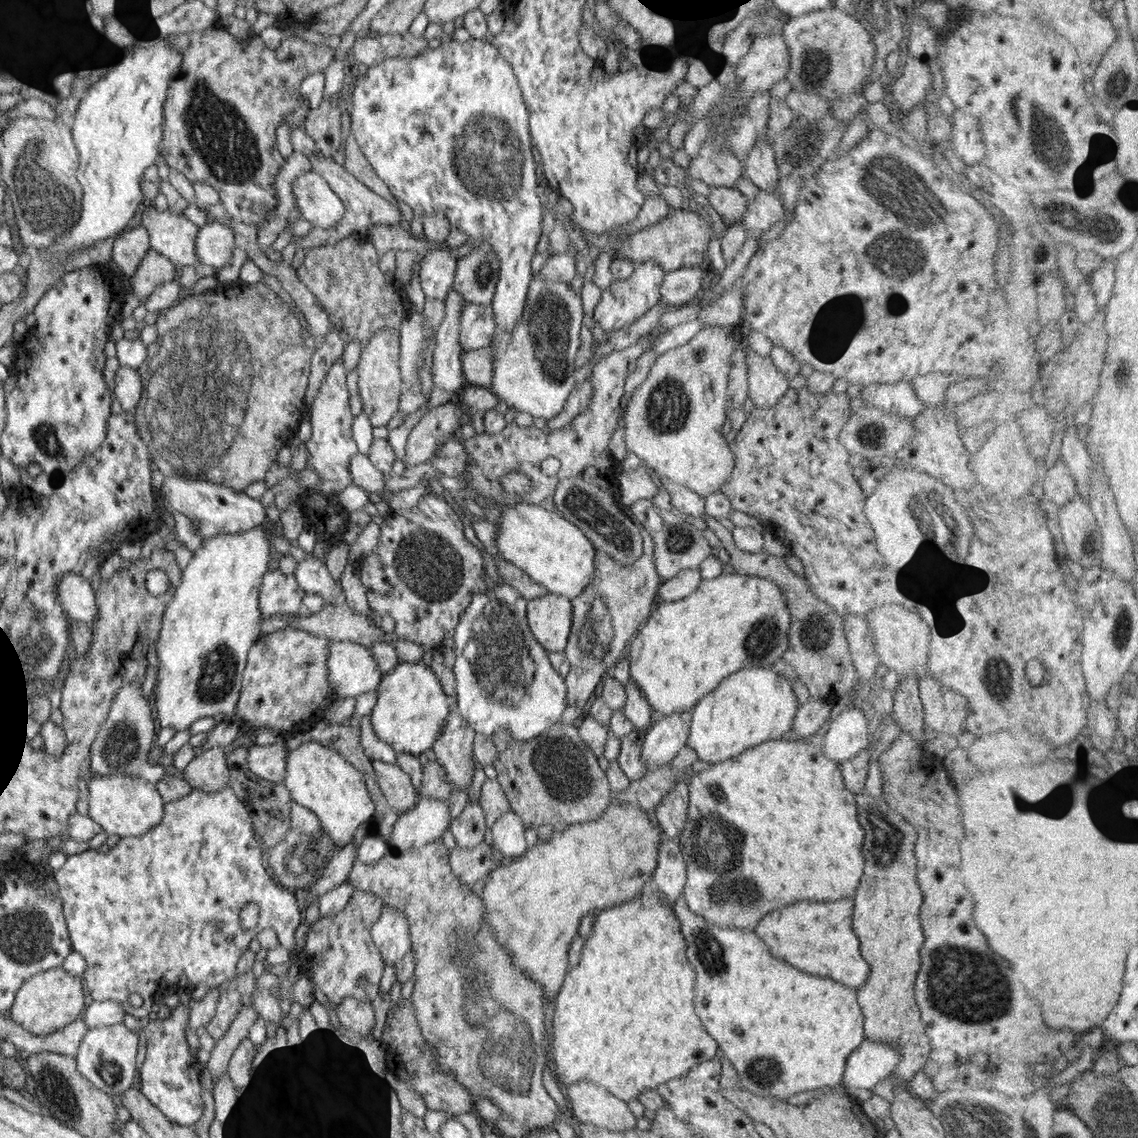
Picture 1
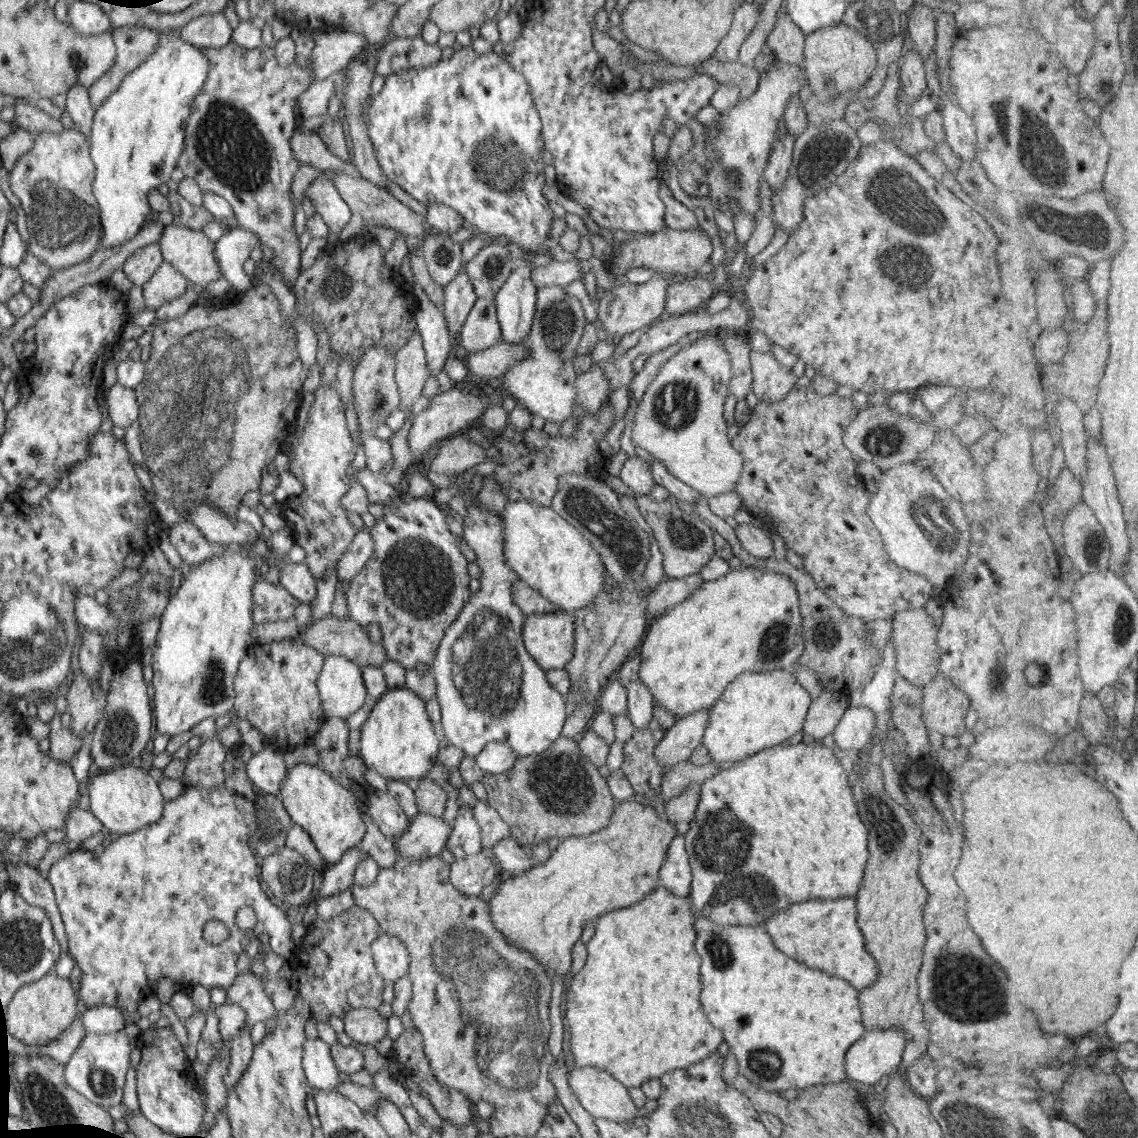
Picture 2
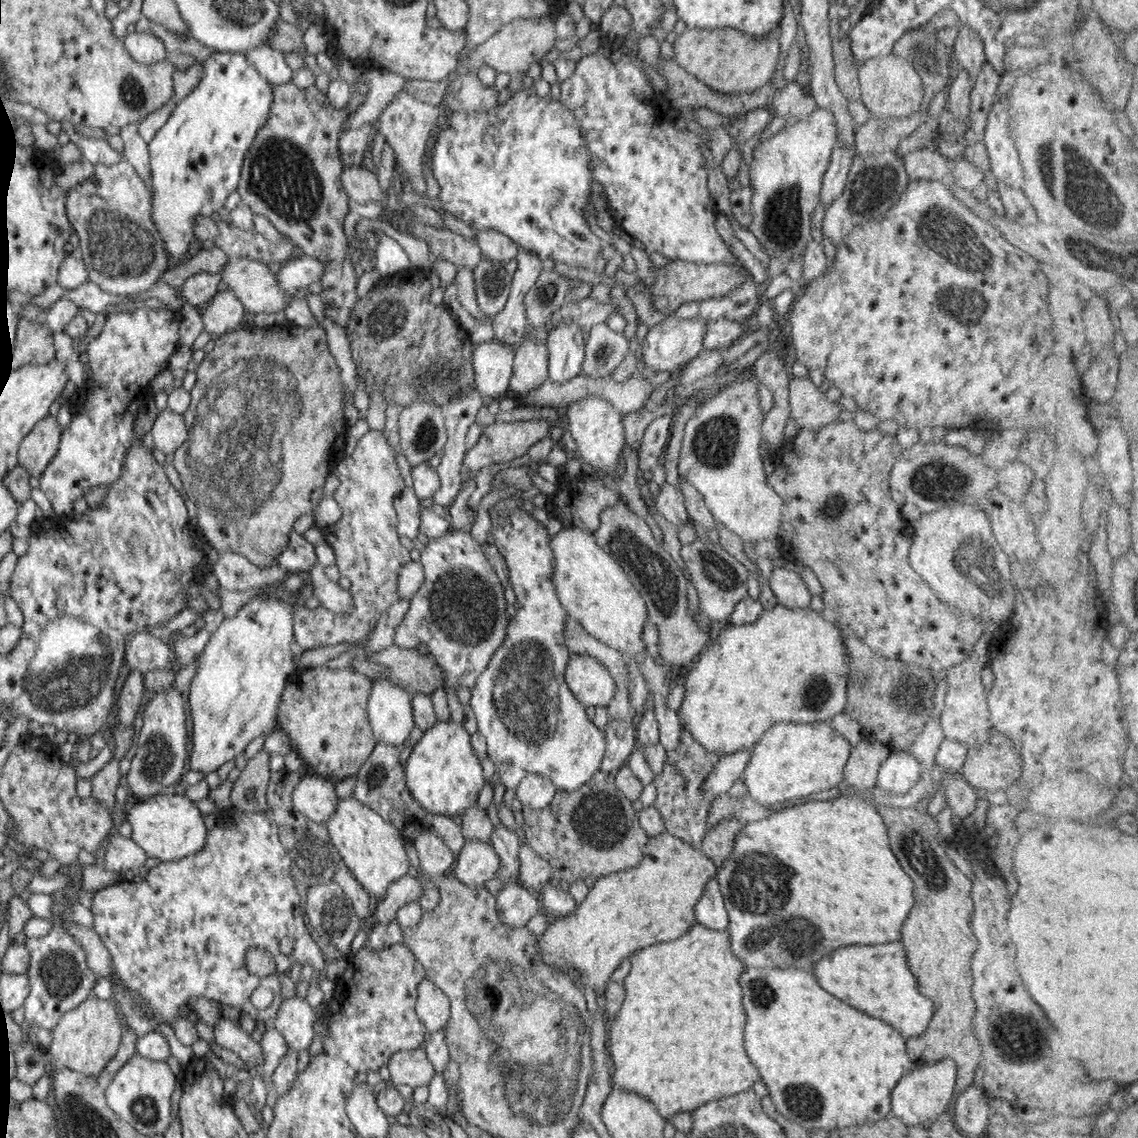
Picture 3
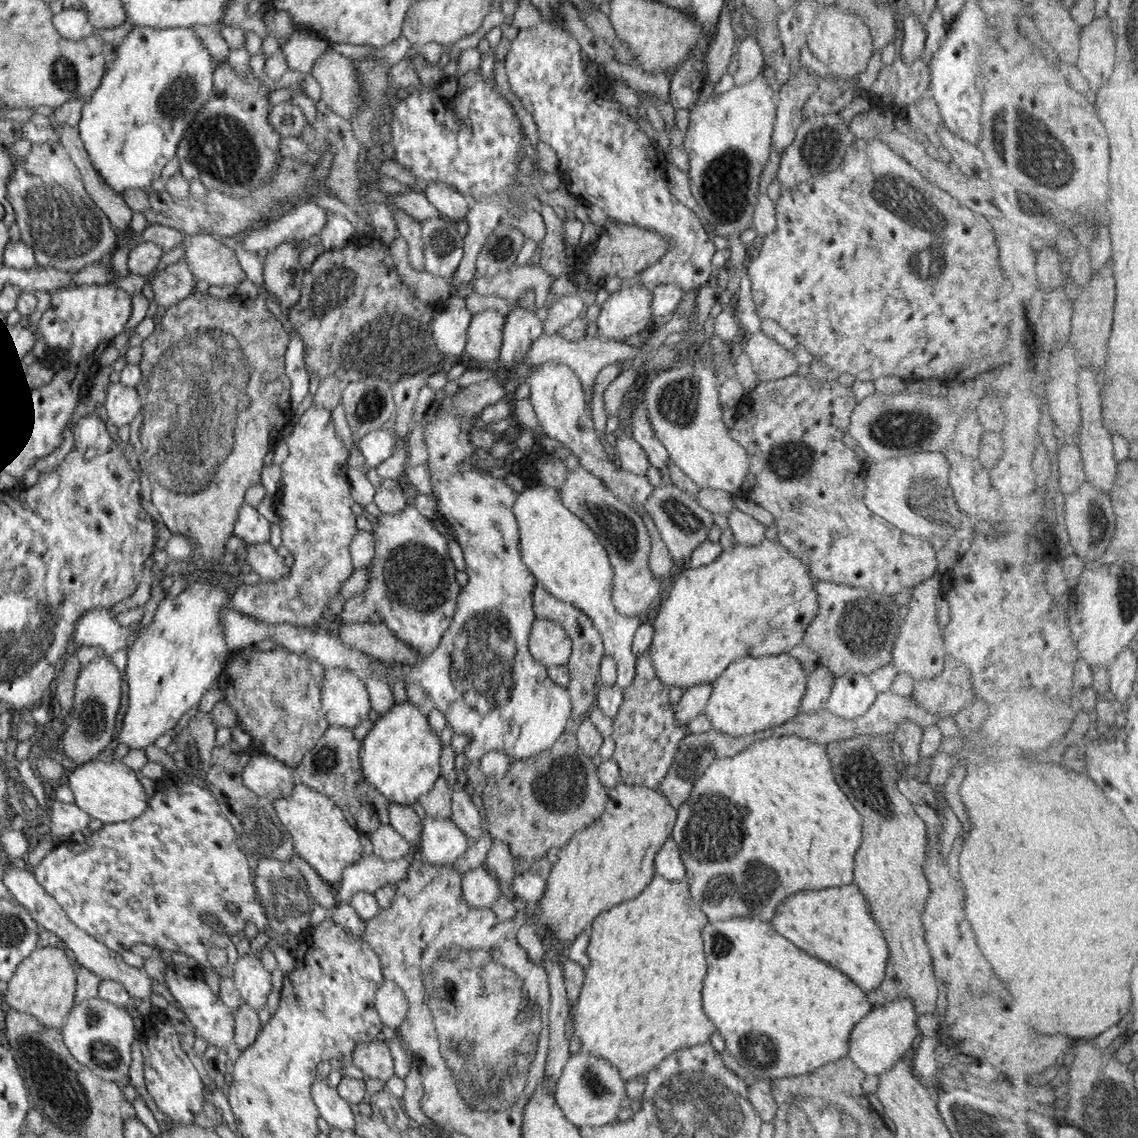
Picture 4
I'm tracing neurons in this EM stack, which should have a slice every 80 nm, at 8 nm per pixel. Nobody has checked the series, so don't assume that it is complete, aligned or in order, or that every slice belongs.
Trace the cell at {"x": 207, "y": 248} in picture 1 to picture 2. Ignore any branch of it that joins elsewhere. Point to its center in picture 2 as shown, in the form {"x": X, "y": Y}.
{"x": 231, "y": 252}

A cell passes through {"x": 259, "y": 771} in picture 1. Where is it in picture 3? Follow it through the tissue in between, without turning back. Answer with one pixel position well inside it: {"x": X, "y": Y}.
{"x": 314, "y": 797}

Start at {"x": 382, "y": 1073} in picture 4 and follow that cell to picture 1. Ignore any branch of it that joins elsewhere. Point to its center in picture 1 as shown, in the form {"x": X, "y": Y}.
{"x": 358, "y": 1017}

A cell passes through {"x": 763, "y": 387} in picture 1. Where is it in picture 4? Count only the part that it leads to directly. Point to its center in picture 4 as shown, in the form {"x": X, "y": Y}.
{"x": 771, "y": 361}

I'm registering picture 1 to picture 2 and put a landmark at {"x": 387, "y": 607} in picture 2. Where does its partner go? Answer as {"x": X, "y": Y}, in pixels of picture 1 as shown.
{"x": 400, "y": 591}

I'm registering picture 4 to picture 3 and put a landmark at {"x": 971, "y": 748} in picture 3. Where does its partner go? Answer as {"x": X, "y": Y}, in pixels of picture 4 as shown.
{"x": 921, "y": 678}

